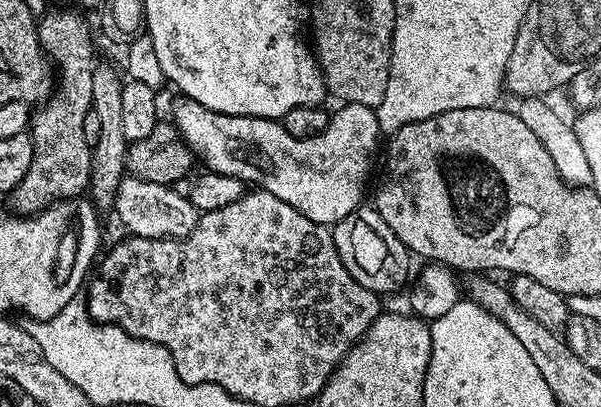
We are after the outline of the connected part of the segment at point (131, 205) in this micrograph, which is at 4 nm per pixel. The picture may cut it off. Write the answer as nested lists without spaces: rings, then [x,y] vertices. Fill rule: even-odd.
[[[123,176],[118,182],[118,188],[114,191],[113,212],[118,212],[118,221],[127,230],[127,234],[136,237],[186,237],[196,227],[199,219],[198,208],[189,199],[185,192],[177,193],[177,188],[161,185],[160,183],[148,183],[139,177]]]

